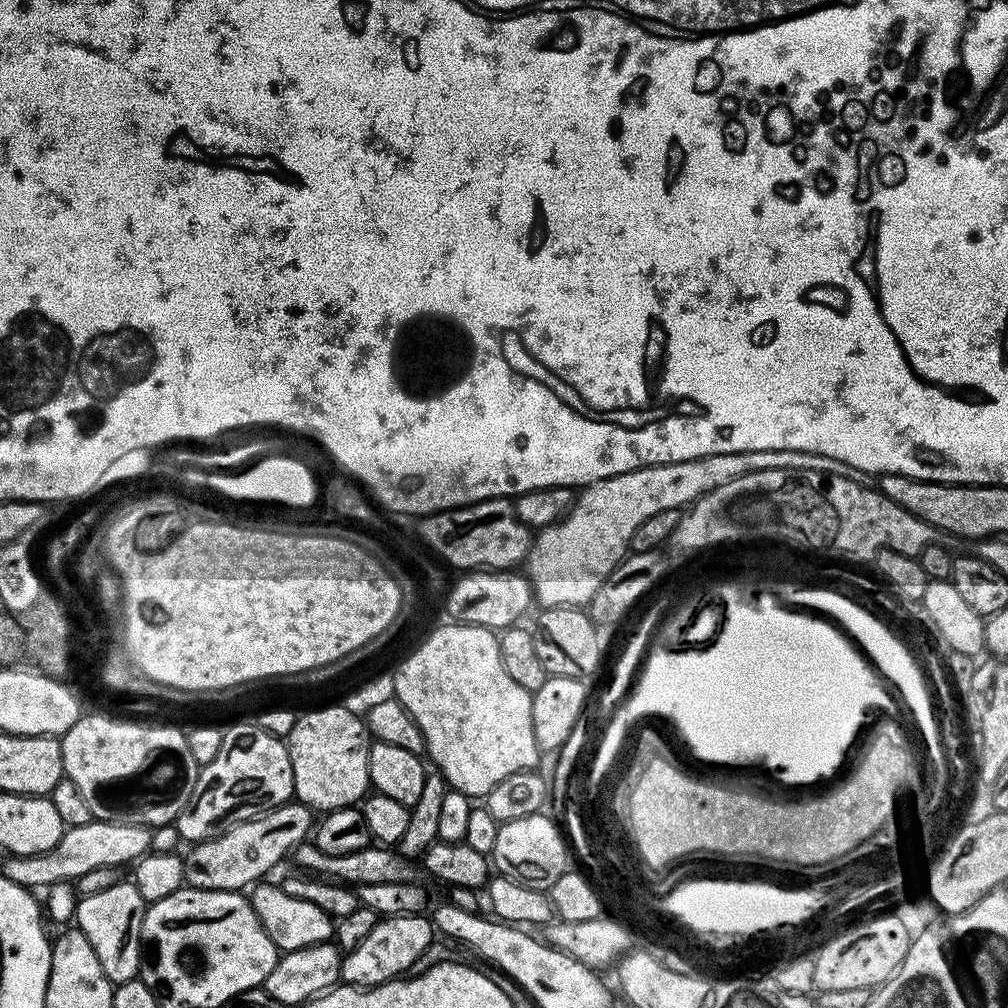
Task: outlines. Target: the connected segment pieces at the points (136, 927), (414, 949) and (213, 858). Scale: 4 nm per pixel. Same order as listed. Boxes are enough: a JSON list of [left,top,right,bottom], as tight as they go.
[[75,882,146,985],[340,915,434,988],[184,802,314,892]]

